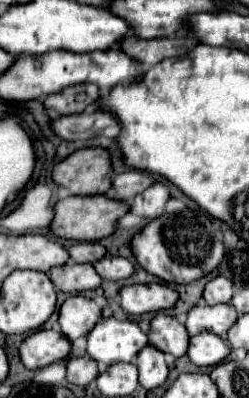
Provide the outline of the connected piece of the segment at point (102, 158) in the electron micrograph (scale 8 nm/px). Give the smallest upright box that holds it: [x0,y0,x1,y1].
[54,148,112,196]

